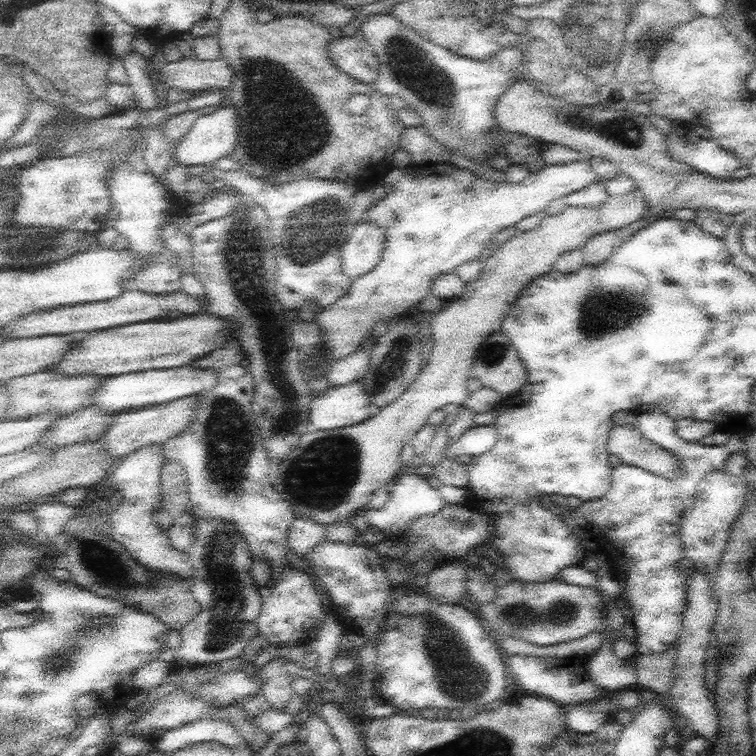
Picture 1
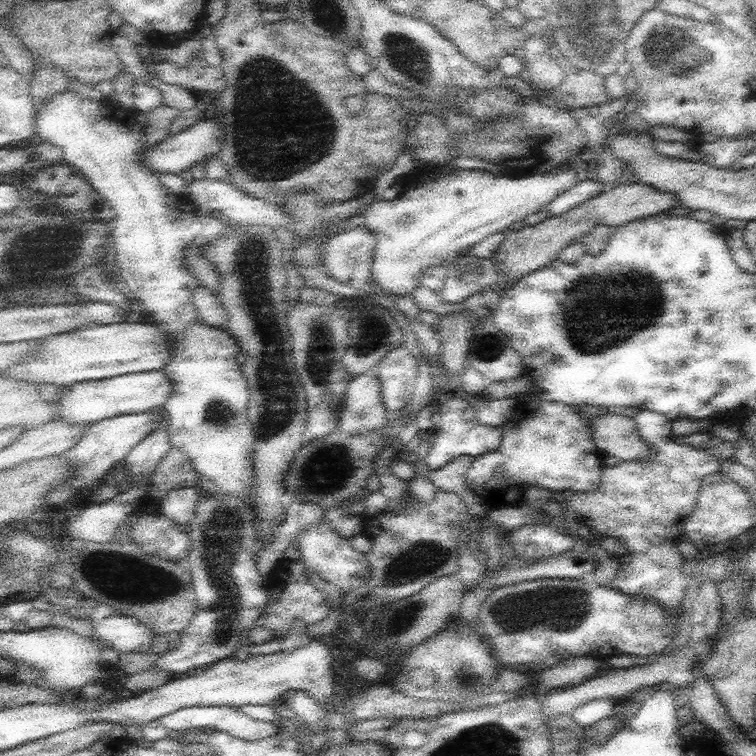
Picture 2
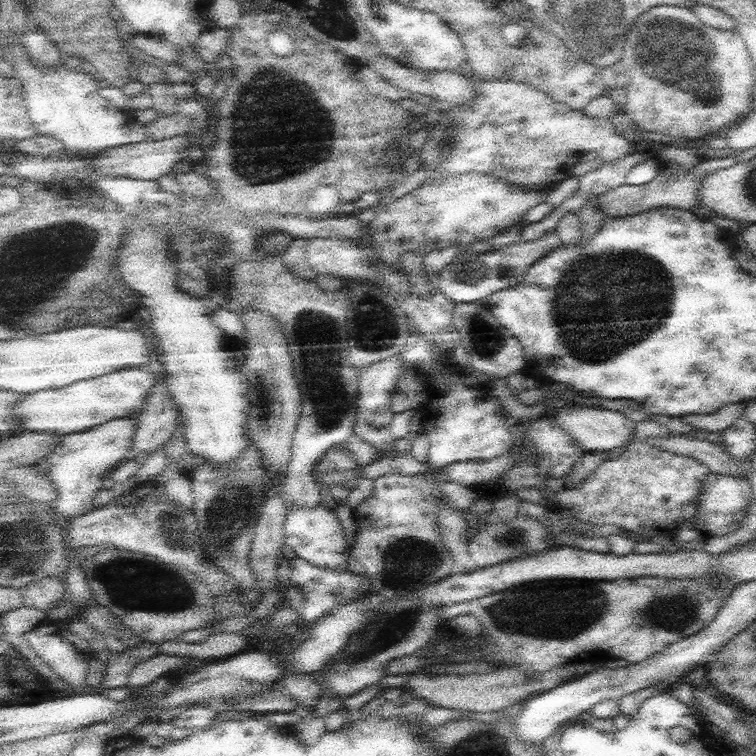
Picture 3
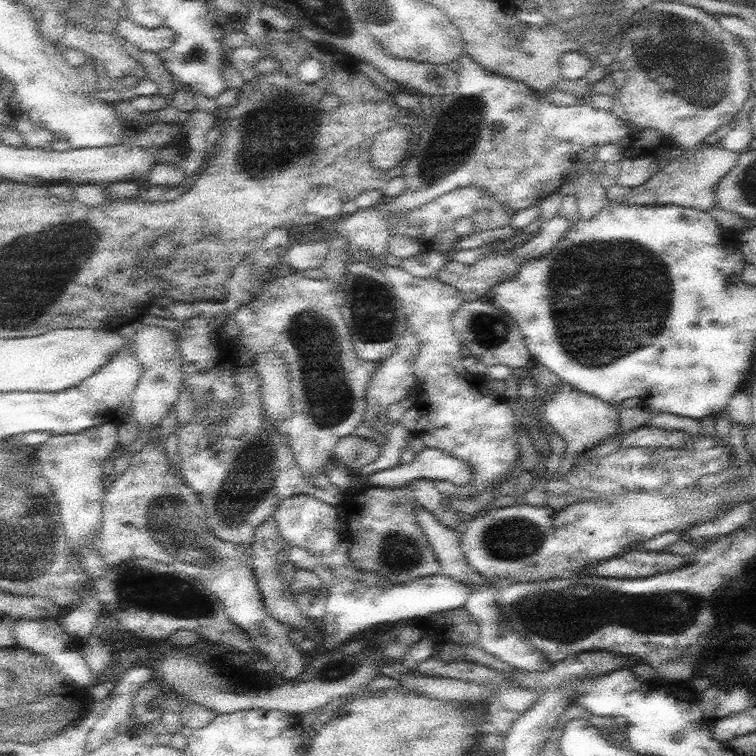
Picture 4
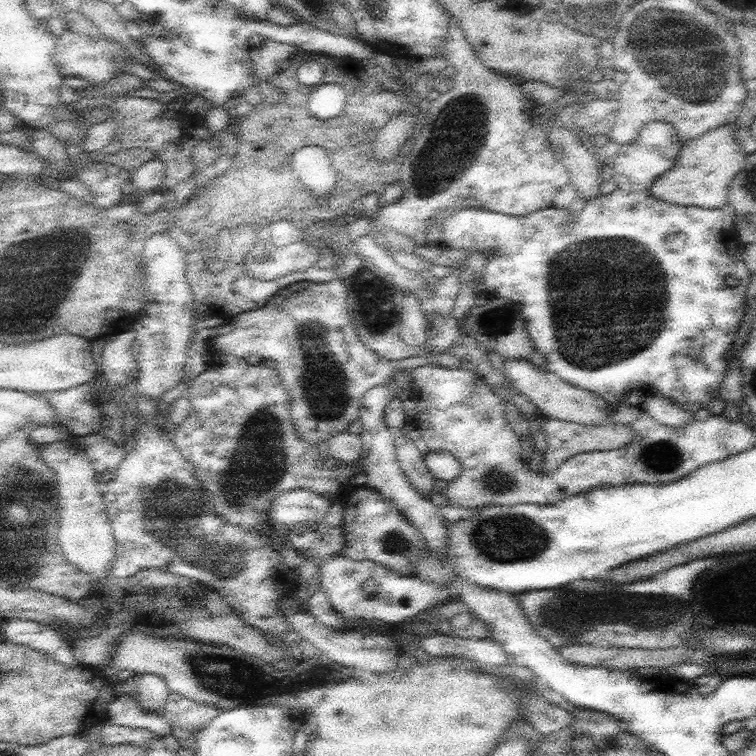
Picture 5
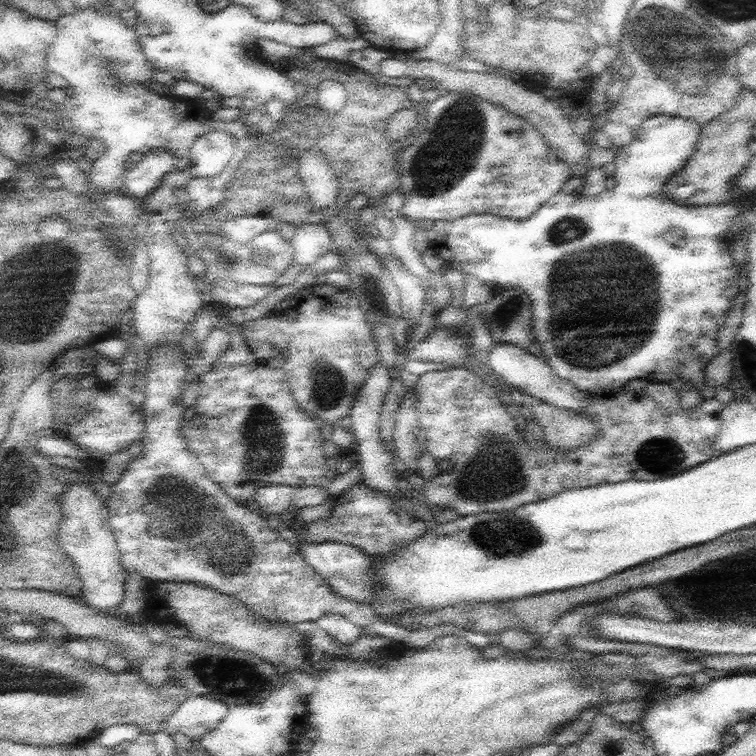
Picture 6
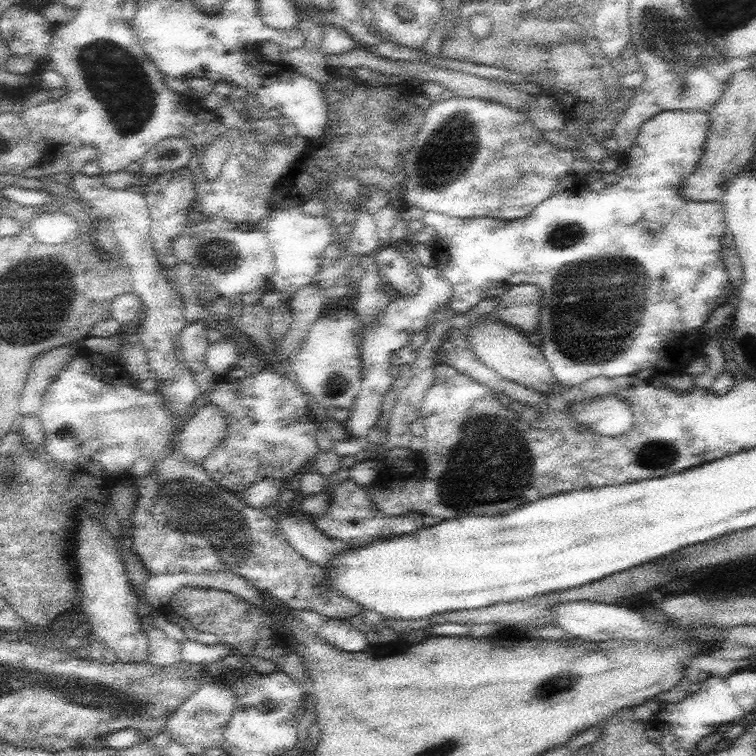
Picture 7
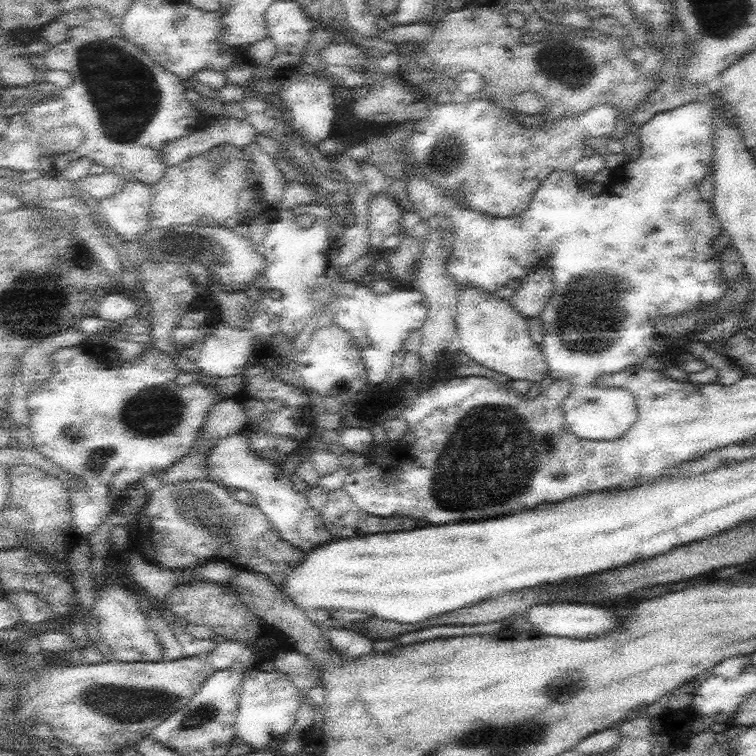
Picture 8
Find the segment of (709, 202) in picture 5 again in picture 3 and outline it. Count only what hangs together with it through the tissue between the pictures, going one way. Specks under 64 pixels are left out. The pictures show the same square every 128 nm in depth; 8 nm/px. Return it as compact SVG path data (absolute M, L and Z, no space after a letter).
M731 155L728 158L709 158L703 157L700 162L689 170L687 174L677 174L673 176L673 180L667 174L658 174L654 181L648 182L644 185L628 185L622 184L616 189L604 192L598 199L599 208L606 218L623 218L624 216L633 216L640 212L647 212L658 208L680 208L682 210L690 210L696 206L700 206L700 188L701 183L712 172L723 170L724 168L731 168L738 163L738 158Z

